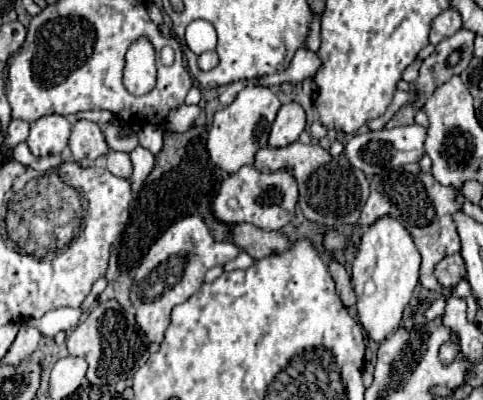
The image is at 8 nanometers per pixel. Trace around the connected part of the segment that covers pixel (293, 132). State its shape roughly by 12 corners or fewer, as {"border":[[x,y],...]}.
{"border":[[283,104],[269,132],[269,146],[281,148],[299,138],[305,110]]}

